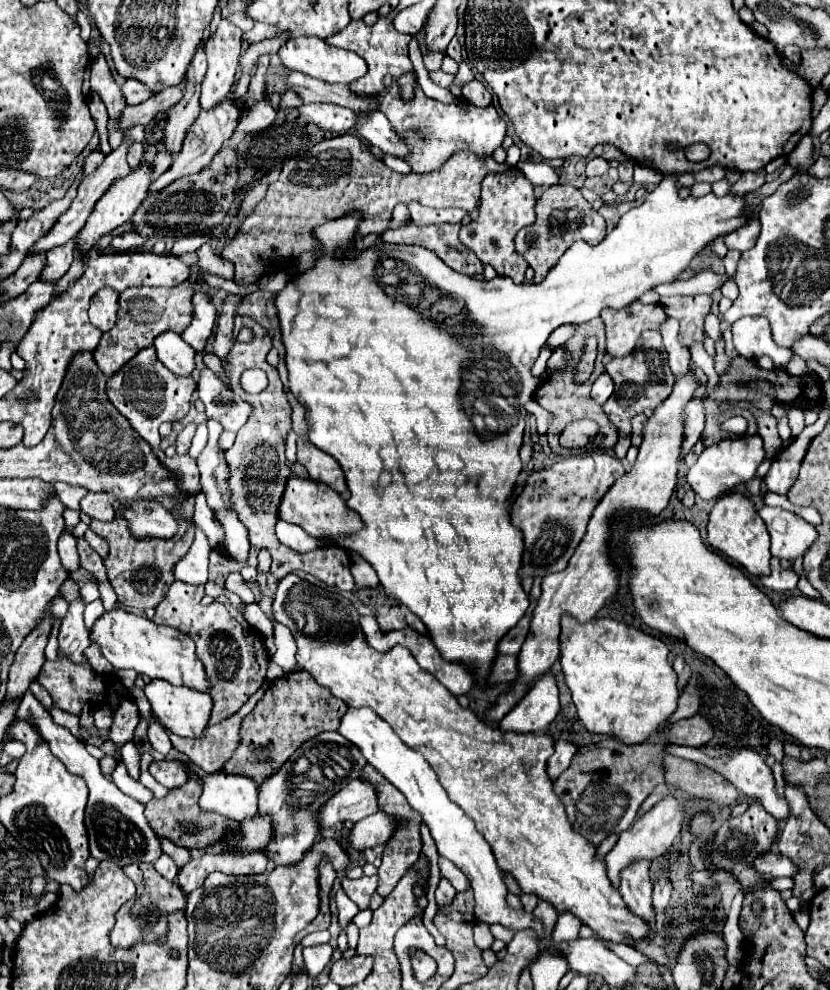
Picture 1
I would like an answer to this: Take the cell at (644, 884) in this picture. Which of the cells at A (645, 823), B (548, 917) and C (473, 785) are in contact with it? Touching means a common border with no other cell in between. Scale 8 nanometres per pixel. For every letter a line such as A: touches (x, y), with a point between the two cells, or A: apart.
A: touches (628, 865)
B: apart
C: touches (632, 911)

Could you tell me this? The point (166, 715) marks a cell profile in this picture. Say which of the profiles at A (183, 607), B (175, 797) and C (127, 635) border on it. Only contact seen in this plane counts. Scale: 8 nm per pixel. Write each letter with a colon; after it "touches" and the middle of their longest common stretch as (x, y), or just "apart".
A: touches (212, 708)
B: apart
C: touches (180, 685)

